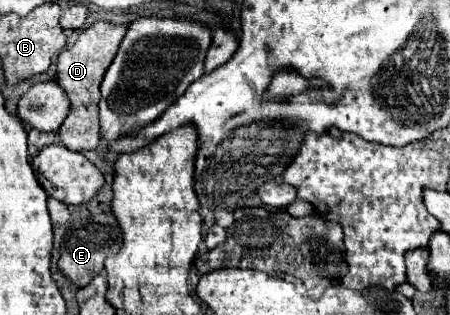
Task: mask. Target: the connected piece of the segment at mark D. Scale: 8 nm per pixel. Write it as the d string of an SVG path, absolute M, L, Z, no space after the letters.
M105 21L93 23L89 29L85 29L75 45L71 49L65 49L57 59L57 83L65 91L65 95L71 99L71 109L67 119L63 121L57 139L61 145L73 151L93 151L99 143L101 131L99 131L99 101L101 101L101 77L105 75L105 69L109 69L113 57L117 55L119 43L123 41L127 27L125 25L113 25Z

